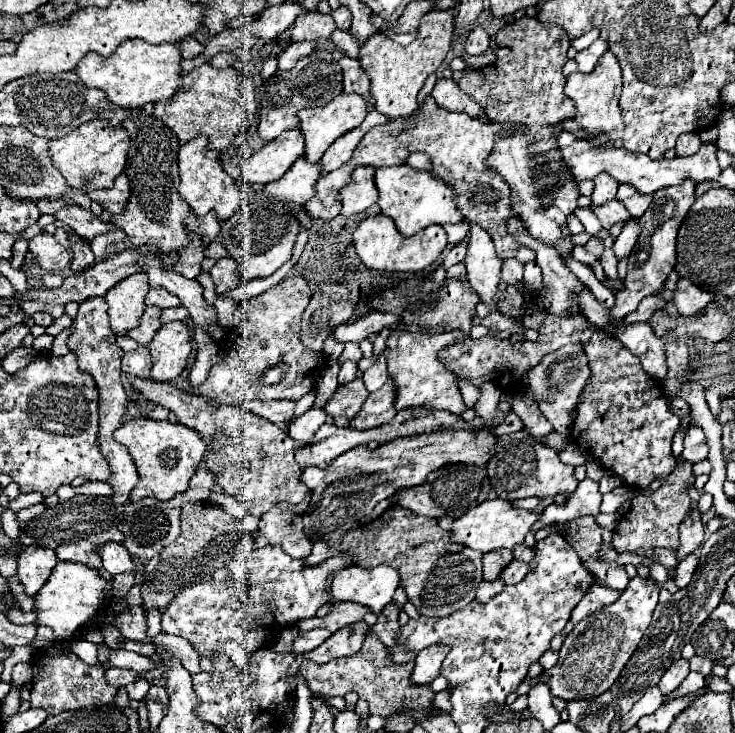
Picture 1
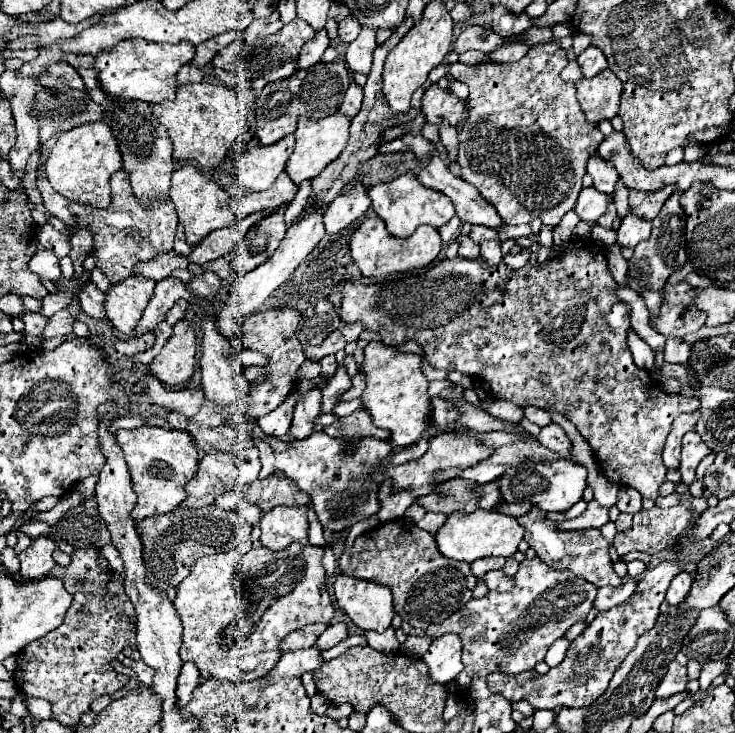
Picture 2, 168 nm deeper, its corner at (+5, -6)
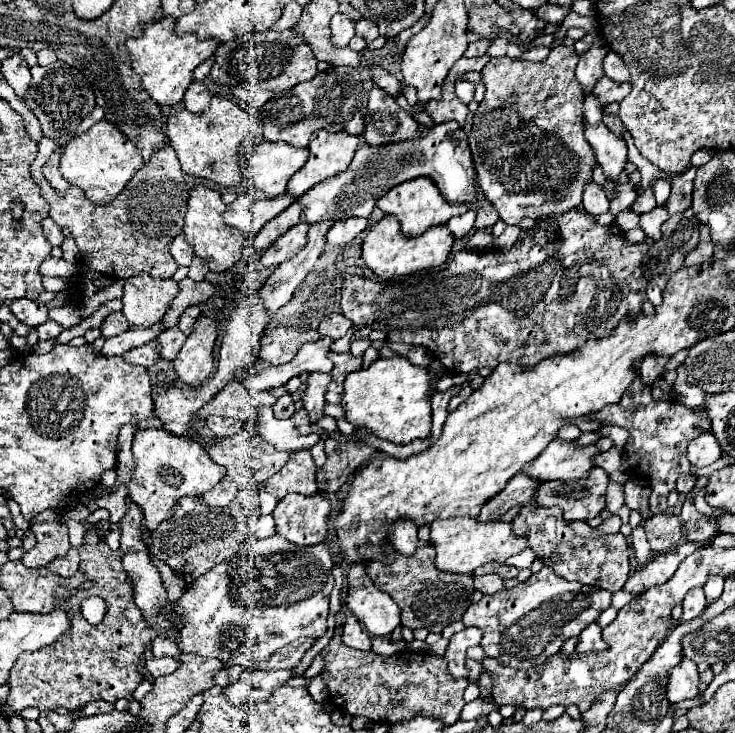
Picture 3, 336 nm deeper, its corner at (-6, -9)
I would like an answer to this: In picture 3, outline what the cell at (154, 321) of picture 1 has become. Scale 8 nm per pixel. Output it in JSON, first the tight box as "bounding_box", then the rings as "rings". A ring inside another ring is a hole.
{"bounding_box":[123,341,159,367],"rings":[[[151,341],[143,347],[137,347],[137,349],[131,349],[123,355],[123,359],[127,363],[133,363],[133,365],[141,365],[141,367],[151,367],[157,359],[159,359],[159,343],[157,341]]]}

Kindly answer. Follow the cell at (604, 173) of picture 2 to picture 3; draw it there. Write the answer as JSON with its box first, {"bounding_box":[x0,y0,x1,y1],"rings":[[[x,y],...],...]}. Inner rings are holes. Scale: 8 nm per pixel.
{"bounding_box":[585,123,627,181],"rings":[[[603,123],[585,125],[585,139],[589,141],[597,163],[601,165],[607,179],[617,181],[627,161],[627,145],[621,137],[613,135]]]}

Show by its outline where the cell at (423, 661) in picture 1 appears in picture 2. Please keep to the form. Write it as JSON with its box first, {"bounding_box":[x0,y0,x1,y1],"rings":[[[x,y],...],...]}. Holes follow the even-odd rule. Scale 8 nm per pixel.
{"bounding_box":[422,634,462,684],"rings":[[[456,634],[436,638],[422,660],[428,664],[428,678],[436,684],[452,682],[462,670],[462,644]]]}

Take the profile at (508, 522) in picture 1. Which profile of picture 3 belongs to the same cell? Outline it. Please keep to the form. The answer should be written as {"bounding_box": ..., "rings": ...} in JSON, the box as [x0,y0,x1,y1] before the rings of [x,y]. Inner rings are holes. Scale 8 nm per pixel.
{"bounding_box":[431,517,527,573],"rings":[[[453,517],[453,519],[437,519],[431,523],[433,547],[437,551],[435,567],[439,571],[449,573],[473,573],[479,565],[485,563],[505,563],[509,557],[521,553],[527,547],[527,539],[511,533],[511,523],[481,523],[471,517]]]}

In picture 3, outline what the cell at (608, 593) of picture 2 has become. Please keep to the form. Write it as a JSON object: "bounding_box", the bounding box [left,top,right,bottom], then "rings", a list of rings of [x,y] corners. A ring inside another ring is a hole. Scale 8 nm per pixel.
{"bounding_box":[625,543,701,593],"rings":[[[683,543],[679,547],[675,547],[675,551],[667,551],[663,555],[655,555],[651,561],[647,561],[643,567],[639,567],[637,571],[633,571],[633,575],[627,579],[625,583],[625,591],[631,593],[643,593],[645,589],[665,583],[667,579],[673,577],[673,573],[677,571],[679,563],[695,553],[697,549],[701,549],[699,543]]]}

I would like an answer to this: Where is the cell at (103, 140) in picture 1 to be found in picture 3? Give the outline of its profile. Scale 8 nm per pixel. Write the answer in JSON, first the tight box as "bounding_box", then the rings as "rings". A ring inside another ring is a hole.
{"bounding_box":[59,121,143,205],"rings":[[[99,121],[89,131],[73,137],[67,143],[59,169],[71,185],[77,185],[85,191],[89,201],[95,205],[105,205],[123,191],[135,171],[139,171],[143,165],[143,155],[137,151],[135,143],[131,143],[131,139],[127,139],[113,123]]]}

